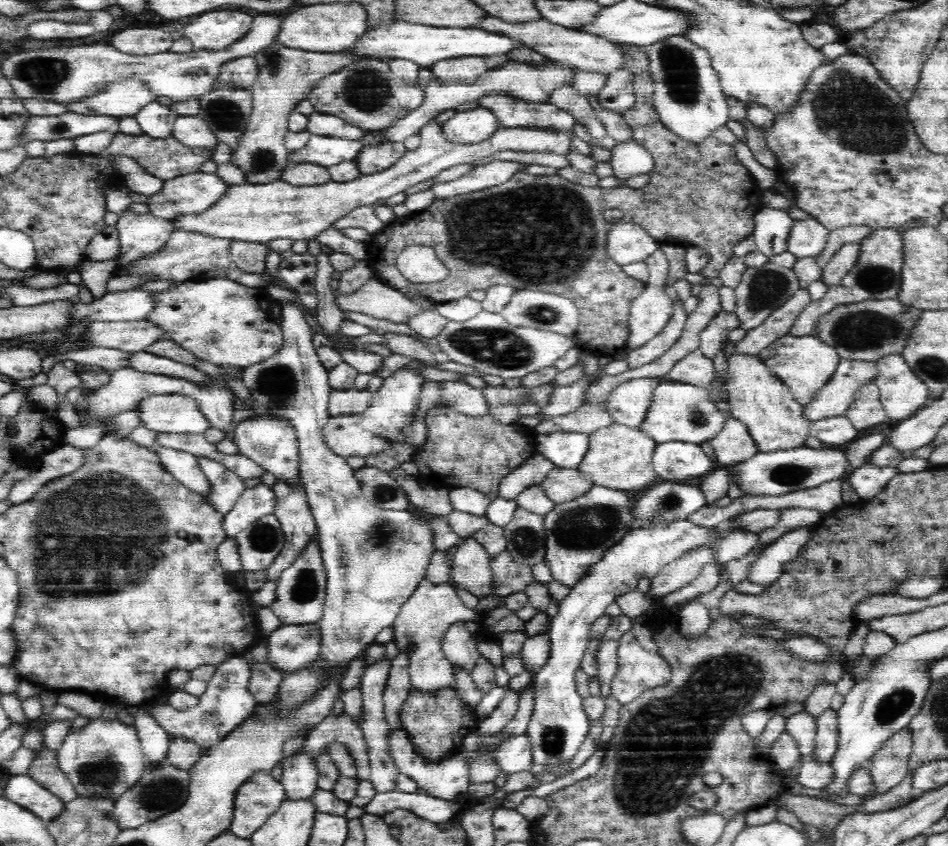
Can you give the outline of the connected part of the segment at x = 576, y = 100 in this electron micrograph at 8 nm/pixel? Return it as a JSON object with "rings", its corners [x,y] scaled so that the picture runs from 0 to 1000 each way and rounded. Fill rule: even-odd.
{"rings":[[[600,99],[593,100],[591,104],[582,106],[582,111],[578,113],[577,121],[593,130],[597,130],[608,142],[615,144],[624,163],[633,165],[640,160],[639,150],[629,138],[629,134],[627,134],[627,129],[624,129],[620,117],[612,113],[605,102]]]}

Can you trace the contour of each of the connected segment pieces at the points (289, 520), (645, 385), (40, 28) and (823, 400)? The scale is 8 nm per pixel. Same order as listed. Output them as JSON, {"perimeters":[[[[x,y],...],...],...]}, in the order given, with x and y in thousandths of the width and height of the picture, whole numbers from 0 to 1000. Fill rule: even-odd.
{"perimeters":[[[[292,567],[291,572],[287,576],[291,585],[291,596],[288,608],[296,617],[296,628],[301,634],[301,642],[299,643],[299,650],[287,663],[287,667],[281,673],[282,683],[287,688],[292,688],[295,683],[295,677],[302,674],[312,662],[313,657],[316,657],[319,648],[327,641],[326,638],[333,634],[335,626],[332,618],[332,612],[328,606],[325,590],[322,579],[319,576],[319,571],[314,574],[306,574],[301,570]]],[[[693,446],[673,447],[653,454],[640,469],[639,488],[646,493],[646,498],[650,501],[674,505],[679,494],[681,494],[686,478],[688,478],[688,468],[690,468],[689,463],[691,456],[696,452],[696,446]]],[[[40,24],[34,26],[27,35],[27,43],[40,47],[56,45],[89,45],[99,43],[101,33],[95,26],[63,26],[56,24]]],[[[889,426],[873,448],[873,452],[863,462],[861,473],[848,480],[851,498],[891,491],[901,473],[901,465],[906,456],[919,454],[926,447],[923,426]]]]}

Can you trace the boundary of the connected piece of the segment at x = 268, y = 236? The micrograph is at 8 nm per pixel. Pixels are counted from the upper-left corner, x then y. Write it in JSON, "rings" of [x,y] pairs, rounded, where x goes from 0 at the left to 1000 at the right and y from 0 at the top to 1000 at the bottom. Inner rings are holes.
{"rings":[[[454,141],[443,152],[442,160],[444,161],[442,173],[437,177],[429,177],[420,191],[407,201],[380,207],[367,215],[349,213],[339,217],[312,219],[295,212],[283,217],[267,219],[258,215],[245,219],[230,239],[219,245],[219,248],[187,254],[181,260],[181,265],[186,266],[188,272],[213,275],[243,285],[282,287],[290,281],[326,285],[376,245],[393,243],[401,235],[411,234],[441,215],[459,209],[466,201],[477,196],[500,193],[504,188],[530,177],[585,180],[597,184],[602,178],[601,165],[607,163],[604,154],[583,156],[577,151],[526,151],[504,170],[477,170],[467,162],[466,152],[460,141]]]}

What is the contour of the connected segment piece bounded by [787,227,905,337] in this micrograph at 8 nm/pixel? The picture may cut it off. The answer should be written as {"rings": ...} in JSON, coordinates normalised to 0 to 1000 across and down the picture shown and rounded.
{"rings":[[[932,268],[921,273],[906,287],[906,309],[890,326],[884,338],[874,340],[869,352],[855,356],[840,376],[836,388],[830,397],[853,397],[861,391],[861,378],[869,375],[885,361],[892,361],[911,355],[937,355],[947,352],[951,343],[951,316],[954,313],[954,294],[951,277],[948,271]]]}

